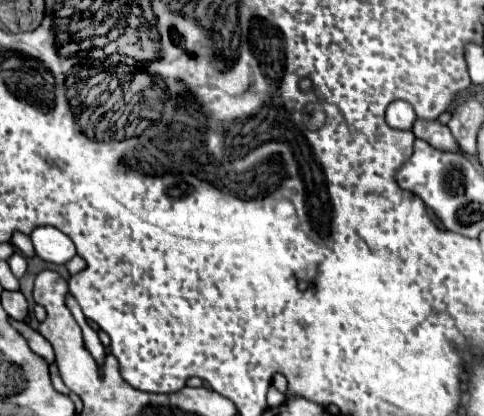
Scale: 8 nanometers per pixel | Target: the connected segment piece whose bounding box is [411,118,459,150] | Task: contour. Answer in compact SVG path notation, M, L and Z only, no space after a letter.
M415 120L413 122L413 134L415 138L423 138L425 142L431 142L435 148L447 148L447 150L459 150L457 142L453 142L453 136L449 128L437 120L427 122L427 120Z

